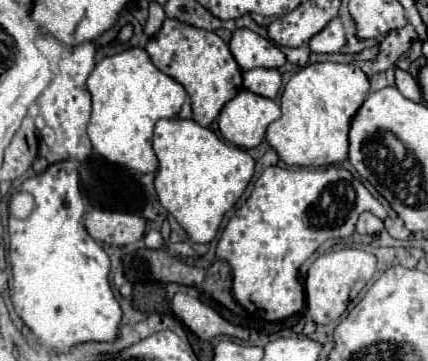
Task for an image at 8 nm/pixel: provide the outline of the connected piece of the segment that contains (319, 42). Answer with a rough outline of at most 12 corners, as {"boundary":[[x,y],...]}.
{"boundary":[[334,17],[308,47],[336,53],[346,45],[344,25]]}

